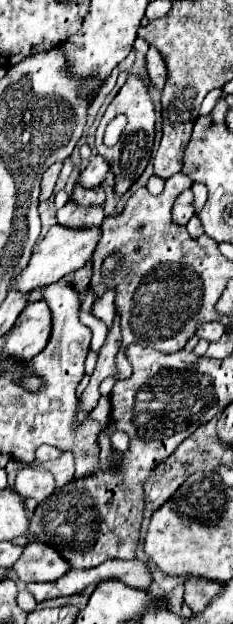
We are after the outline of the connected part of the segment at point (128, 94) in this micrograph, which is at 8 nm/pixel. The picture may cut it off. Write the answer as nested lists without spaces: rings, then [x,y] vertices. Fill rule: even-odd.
[[[131,74],[127,78],[123,88],[117,92],[113,102],[109,104],[105,116],[95,134],[95,148],[109,162],[111,172],[115,174],[115,192],[119,196],[123,196],[131,188],[131,184],[145,172],[145,168],[151,160],[151,150],[153,150],[153,142],[155,142],[155,106],[153,106],[153,100],[149,96],[145,82],[137,74]],[[119,114],[127,116],[127,126],[123,128],[119,142],[113,148],[107,148],[101,138],[101,134],[105,134],[105,116],[119,116]]]

